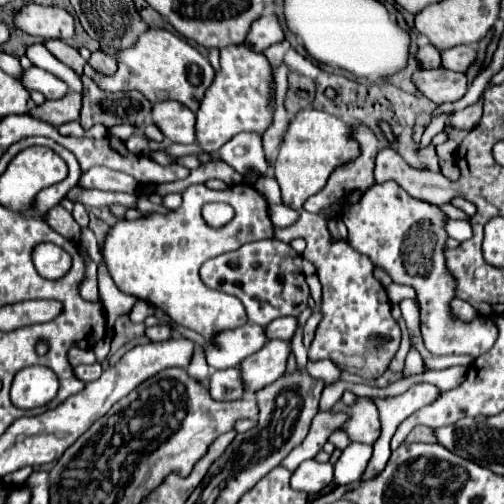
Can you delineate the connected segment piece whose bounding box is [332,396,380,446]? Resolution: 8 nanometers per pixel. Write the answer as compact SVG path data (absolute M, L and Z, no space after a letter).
M360 396L356 400L354 406L346 406L344 402L336 402L334 412L346 412L350 414L350 420L346 424L342 424L340 428L348 432L350 440L358 440L362 444L374 444L376 438L380 438L380 420L378 420L378 408L376 404L366 398L366 396Z

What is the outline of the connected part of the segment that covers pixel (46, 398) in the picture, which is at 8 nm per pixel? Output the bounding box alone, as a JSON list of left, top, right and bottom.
[10,366,60,408]

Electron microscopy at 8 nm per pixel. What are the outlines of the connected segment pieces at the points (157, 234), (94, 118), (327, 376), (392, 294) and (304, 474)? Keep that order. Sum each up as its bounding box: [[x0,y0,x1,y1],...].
[[102,184,274,338],[72,48,152,130],[307,359,340,385],[386,283,418,304],[292,460,332,494]]

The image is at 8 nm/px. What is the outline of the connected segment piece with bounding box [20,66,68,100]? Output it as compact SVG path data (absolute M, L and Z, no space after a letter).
M30 68L24 70L24 76L20 78L20 82L24 84L26 90L38 90L42 92L48 100L58 100L68 92L66 82L62 82L60 78L56 78L54 74L42 70L42 68Z

